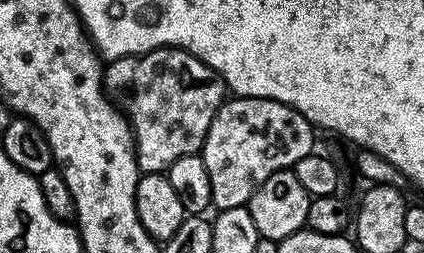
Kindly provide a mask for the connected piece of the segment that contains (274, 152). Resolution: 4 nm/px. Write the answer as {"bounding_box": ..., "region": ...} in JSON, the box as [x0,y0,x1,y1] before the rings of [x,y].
{"bounding_box":[201,97,316,211],"region":[[[228,97],[209,124],[201,151],[205,172],[209,172],[212,207],[220,211],[246,206],[273,172],[294,168],[301,156],[316,149],[315,134],[316,127],[301,112],[277,100]]]}

